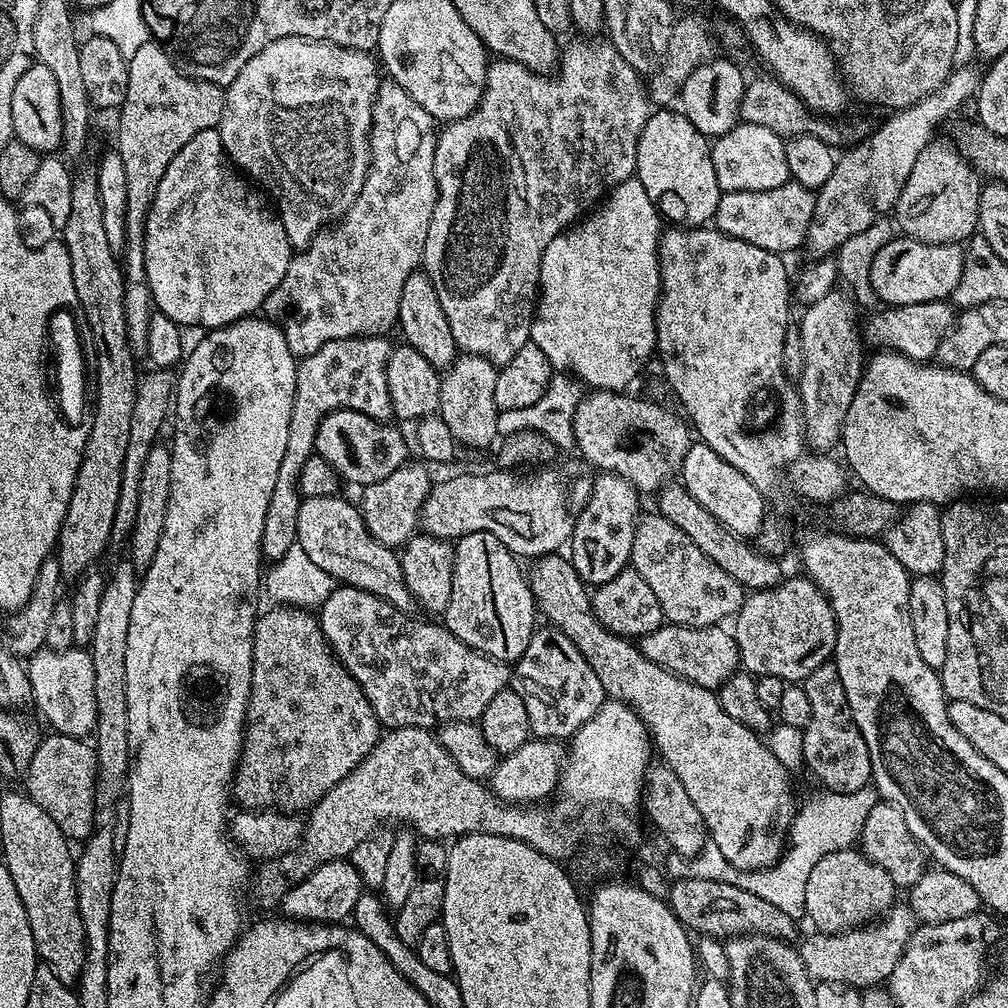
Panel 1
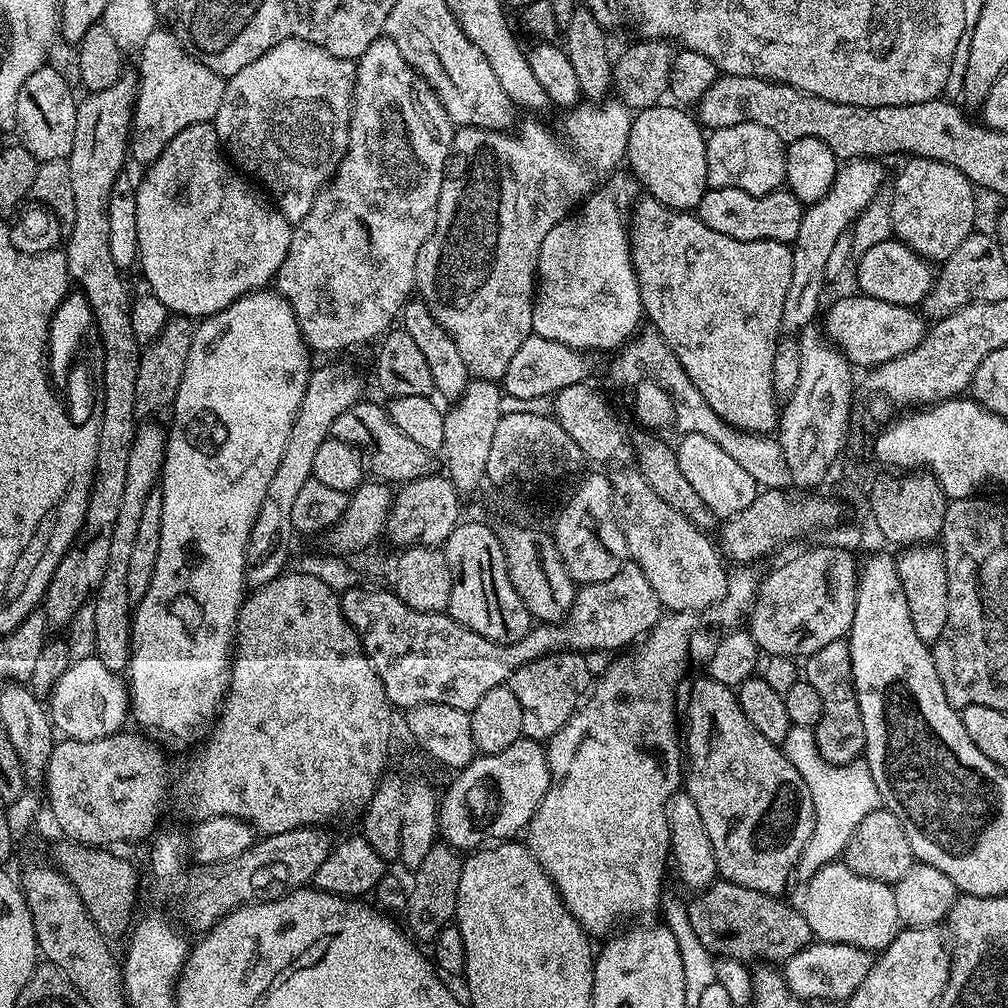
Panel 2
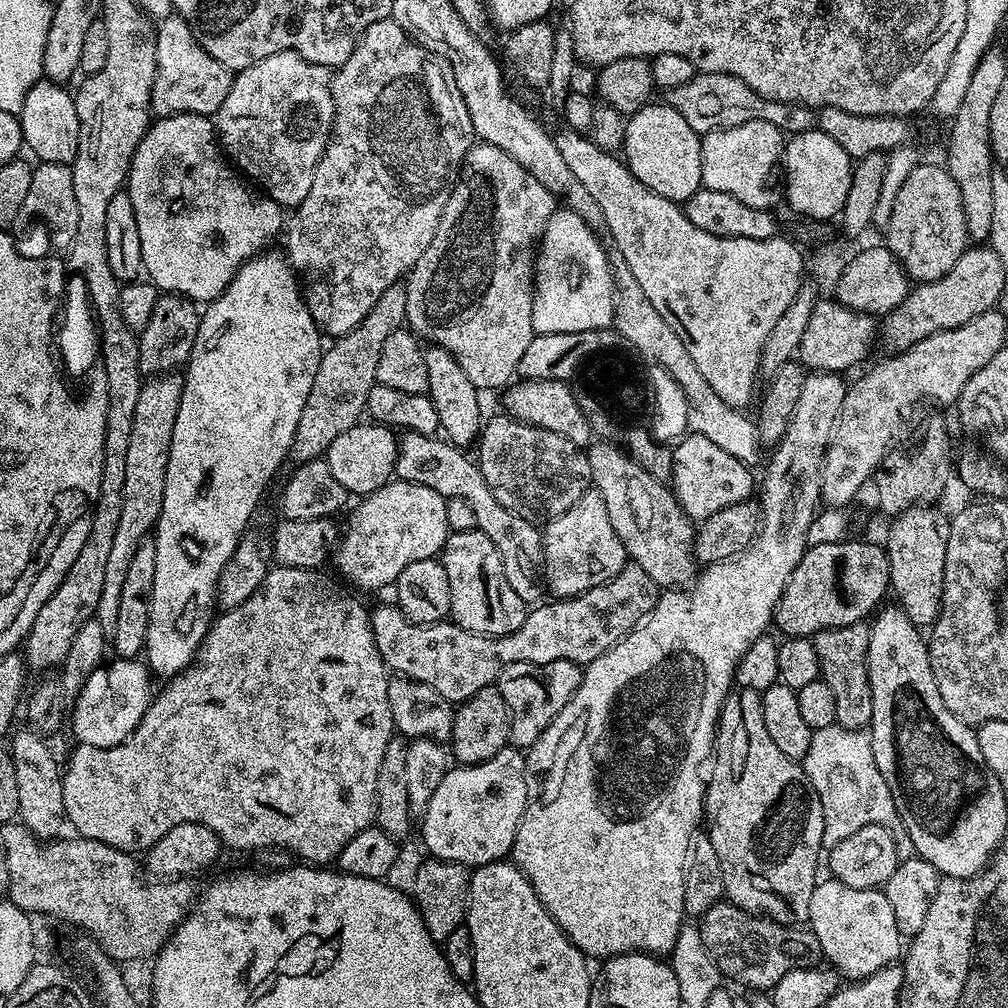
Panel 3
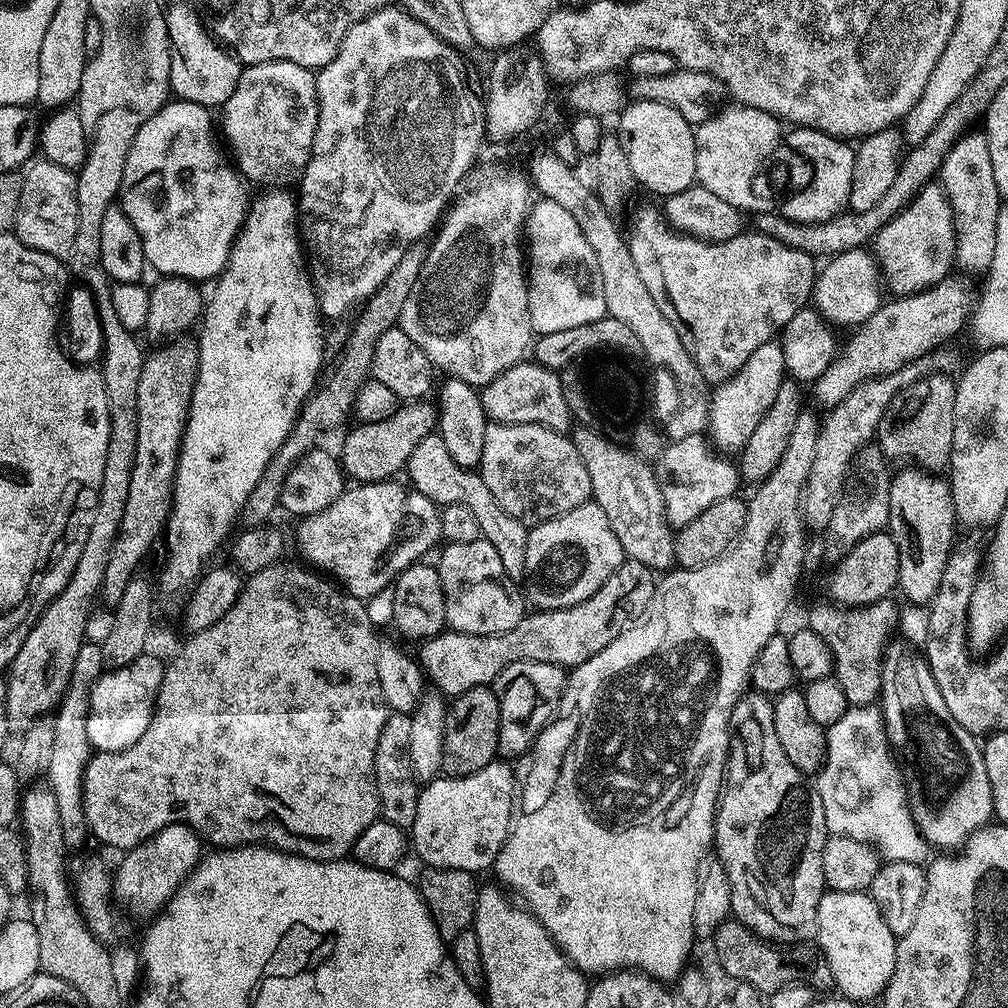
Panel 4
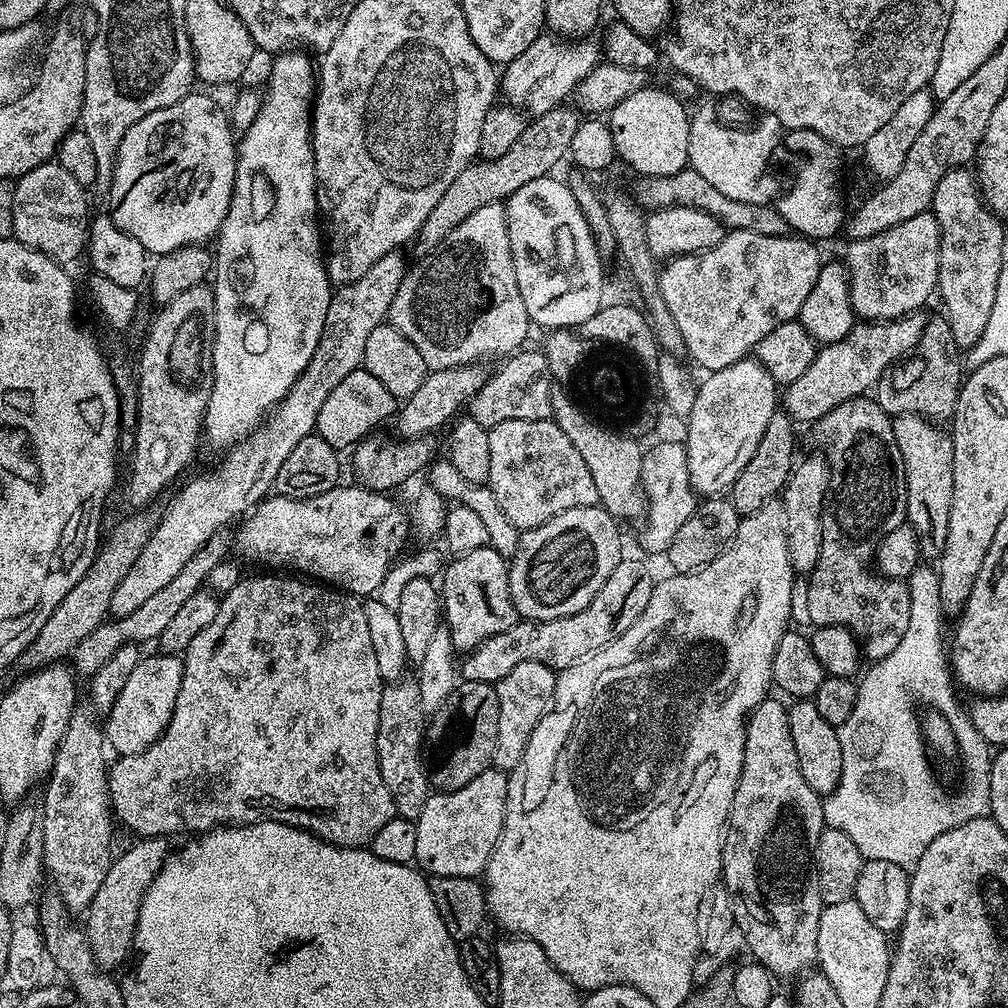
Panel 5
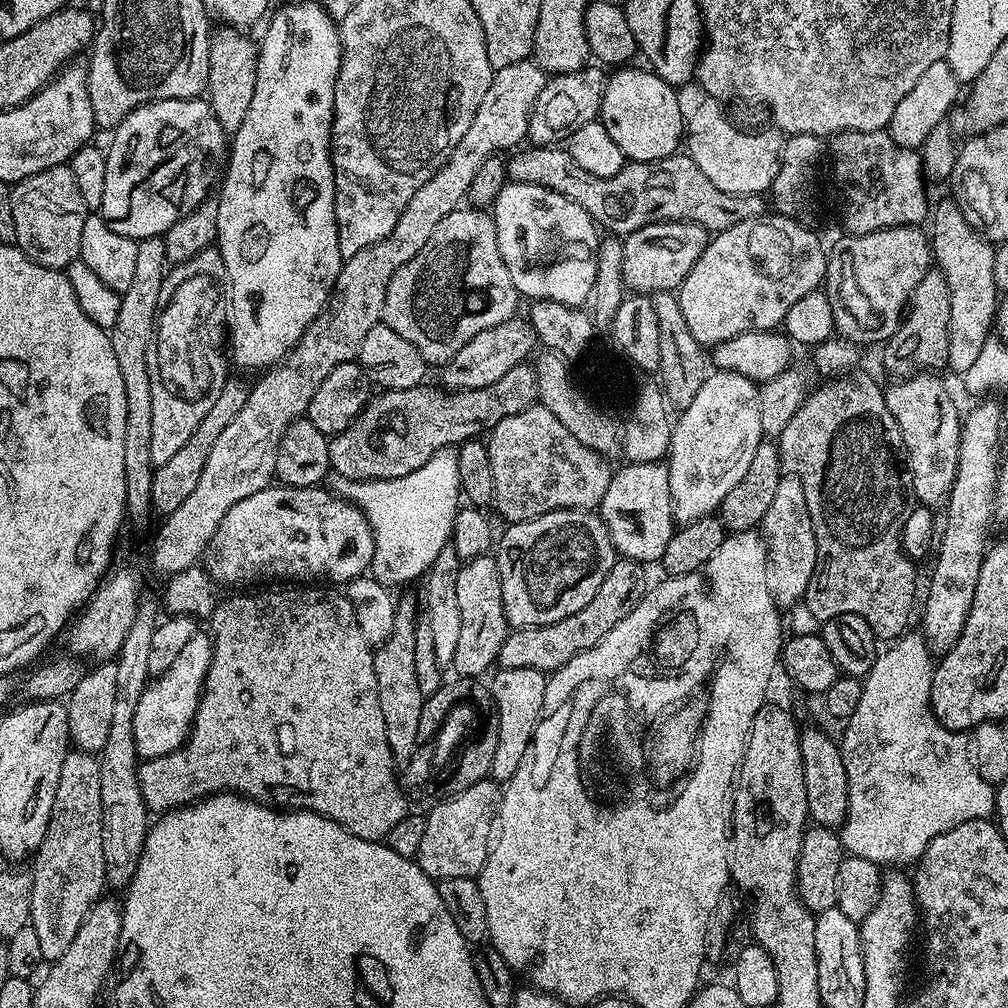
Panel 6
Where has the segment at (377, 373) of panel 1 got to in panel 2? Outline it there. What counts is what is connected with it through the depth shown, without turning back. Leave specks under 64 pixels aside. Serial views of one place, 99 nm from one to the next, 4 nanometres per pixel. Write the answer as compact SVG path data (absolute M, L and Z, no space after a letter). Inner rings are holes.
M324 364L313 367L308 375L306 394L302 394L302 406L298 406L298 414L294 418L294 426L290 426L290 438L286 438L286 450L282 450L282 462L278 462L278 470L274 470L274 478L270 478L270 486L266 486L266 499L262 502L262 510L258 510L258 518L254 518L252 533L248 539L248 563L246 565L246 584L255 590L274 582L274 578L284 575L289 567L288 555L292 552L292 514L294 502L306 482L312 479L314 454L318 454L318 446L330 438L334 418L342 414L352 404L361 399L364 392L364 380L346 364Z

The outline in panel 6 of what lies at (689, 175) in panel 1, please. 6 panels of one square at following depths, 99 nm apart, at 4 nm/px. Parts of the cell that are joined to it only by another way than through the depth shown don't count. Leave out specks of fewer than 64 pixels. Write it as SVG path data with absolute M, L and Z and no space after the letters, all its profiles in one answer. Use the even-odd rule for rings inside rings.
M620 66L616 72L607 77L603 100L600 103L599 123L603 124L606 134L618 142L618 150L632 162L646 162L653 164L667 156L677 155L679 146L686 136L686 112L680 109L680 100L676 97L677 89L664 81L658 73L647 67L632 68L633 66Z

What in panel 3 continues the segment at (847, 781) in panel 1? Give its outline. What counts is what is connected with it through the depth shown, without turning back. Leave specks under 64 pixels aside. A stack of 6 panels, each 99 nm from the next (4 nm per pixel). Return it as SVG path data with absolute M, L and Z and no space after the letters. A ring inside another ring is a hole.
M861 622L848 628L827 628L817 632L814 637L818 662L820 663L820 679L830 686L834 693L834 714L836 724L842 728L867 729L872 723L872 695L870 694L870 678L868 677L868 647L870 646L869 625Z

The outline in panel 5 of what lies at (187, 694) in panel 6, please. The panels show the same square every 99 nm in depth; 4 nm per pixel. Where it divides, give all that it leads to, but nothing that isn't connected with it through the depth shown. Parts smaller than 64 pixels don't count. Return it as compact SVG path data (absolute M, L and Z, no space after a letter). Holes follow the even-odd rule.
M176 654L145 655L130 670L126 678L126 686L122 686L122 694L114 702L114 706L106 714L106 740L116 754L133 756L146 750L159 740L164 728L174 714L174 702L178 698L178 686L182 686L184 662Z

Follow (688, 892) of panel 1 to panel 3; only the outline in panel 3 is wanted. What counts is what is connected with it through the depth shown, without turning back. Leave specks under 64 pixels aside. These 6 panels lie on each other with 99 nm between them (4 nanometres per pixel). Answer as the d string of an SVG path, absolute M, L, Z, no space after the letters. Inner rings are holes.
M731 902L710 906L704 916L699 917L698 927L702 942L710 958L724 978L736 984L745 984L748 990L760 990L764 985L764 948L776 948L768 956L769 981L775 982L795 968L814 968L824 960L824 951L818 938L808 926L779 924L765 916L742 910Z

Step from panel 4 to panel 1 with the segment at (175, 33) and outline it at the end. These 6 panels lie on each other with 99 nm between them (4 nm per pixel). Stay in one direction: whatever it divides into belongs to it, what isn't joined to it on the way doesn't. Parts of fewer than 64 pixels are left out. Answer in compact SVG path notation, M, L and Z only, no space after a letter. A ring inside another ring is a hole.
M149 38L128 57L126 98L118 109L120 125L116 128L114 150L122 154L126 169L126 248L122 253L124 273L124 309L126 334L133 349L143 350L154 311L152 291L148 288L144 261L144 227L158 182L166 174L166 166L174 162L174 154L202 130L219 129L224 109L225 89L219 84L195 80L181 70L163 43Z

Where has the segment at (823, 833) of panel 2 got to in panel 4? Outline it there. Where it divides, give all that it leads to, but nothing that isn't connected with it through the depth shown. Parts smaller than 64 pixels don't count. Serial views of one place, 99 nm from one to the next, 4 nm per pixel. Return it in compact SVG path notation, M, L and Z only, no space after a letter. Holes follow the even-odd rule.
M875 703L849 707L848 712L826 730L826 735L828 752L824 756L823 768L815 777L814 787L822 798L822 810L826 814L829 833L833 836L853 836L858 838L858 842L871 844L885 861L923 865L929 859L930 845L912 816L910 788L904 785L904 776L892 757L894 748L884 728L884 713Z

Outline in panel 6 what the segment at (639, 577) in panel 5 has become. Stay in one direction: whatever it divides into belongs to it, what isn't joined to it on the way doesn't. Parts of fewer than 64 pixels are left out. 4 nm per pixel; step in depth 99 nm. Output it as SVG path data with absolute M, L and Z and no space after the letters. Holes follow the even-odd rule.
M616 559L610 574L606 574L602 586L598 586L598 594L594 594L594 598L590 598L590 602L586 602L582 610L546 626L509 631L508 637L502 642L499 667L525 668L551 674L566 666L570 658L598 646L598 642L602 642L602 638L606 638L606 634L610 634L610 630L614 630L614 626L618 626L618 622L622 622L622 618L626 618L626 614L630 614L634 606L638 606L638 602L648 591L650 580L644 577L644 572L645 565L639 560Z

